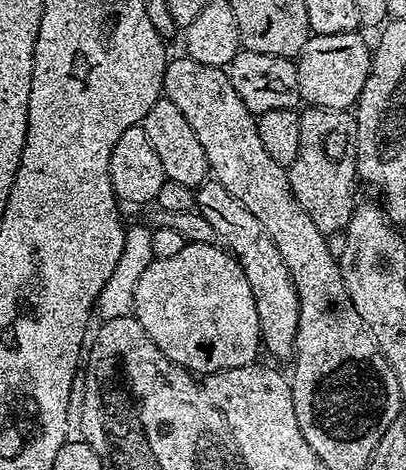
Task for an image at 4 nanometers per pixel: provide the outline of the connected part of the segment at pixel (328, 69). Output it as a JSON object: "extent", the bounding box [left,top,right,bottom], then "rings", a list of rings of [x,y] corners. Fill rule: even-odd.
{"extent":[297,31,371,110],"rings":[[[358,31],[338,32],[317,36],[308,35],[307,47],[297,57],[299,95],[308,105],[317,108],[347,110],[359,99],[365,78],[371,72],[369,44],[359,37]]]}

